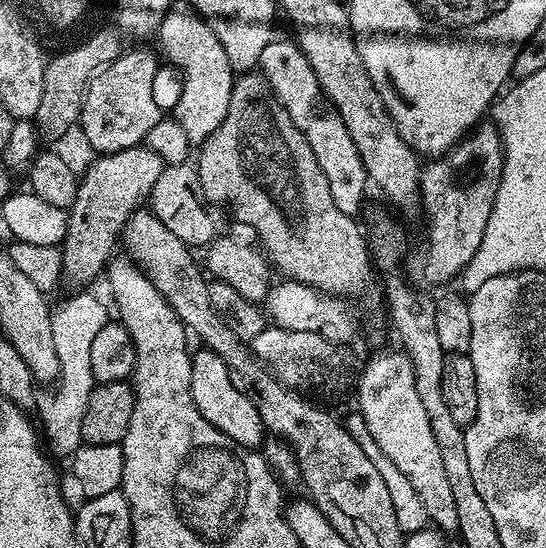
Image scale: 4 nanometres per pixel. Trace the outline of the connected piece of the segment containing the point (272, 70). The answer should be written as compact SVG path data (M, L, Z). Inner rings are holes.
M275 37L268 45L264 45L264 53L260 53L258 67L261 74L266 76L276 98L284 105L288 117L292 117L296 129L300 129L308 145L312 145L312 153L316 153L316 161L320 161L320 169L324 169L324 177L328 177L328 185L332 189L336 205L340 205L344 213L357 216L364 207L362 193L368 188L364 161L356 149L352 133L348 133L344 121L338 115L338 110L322 92L322 86L306 52L297 42L289 43L286 39Z

